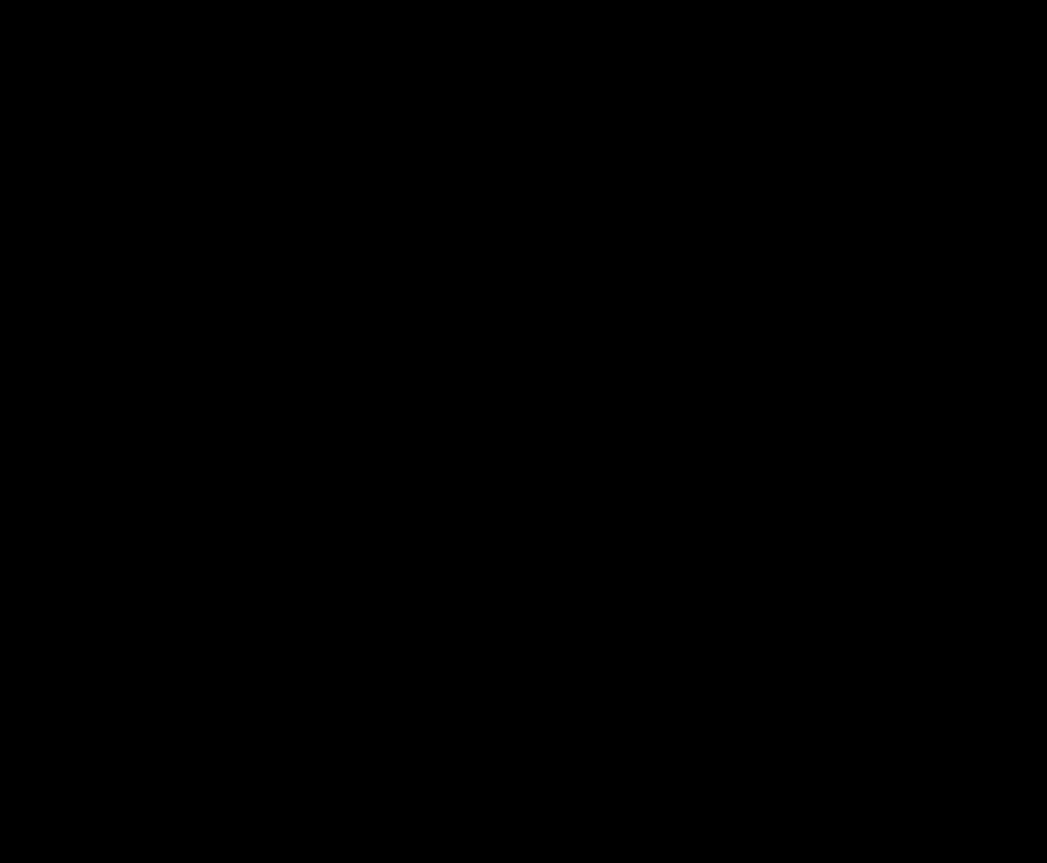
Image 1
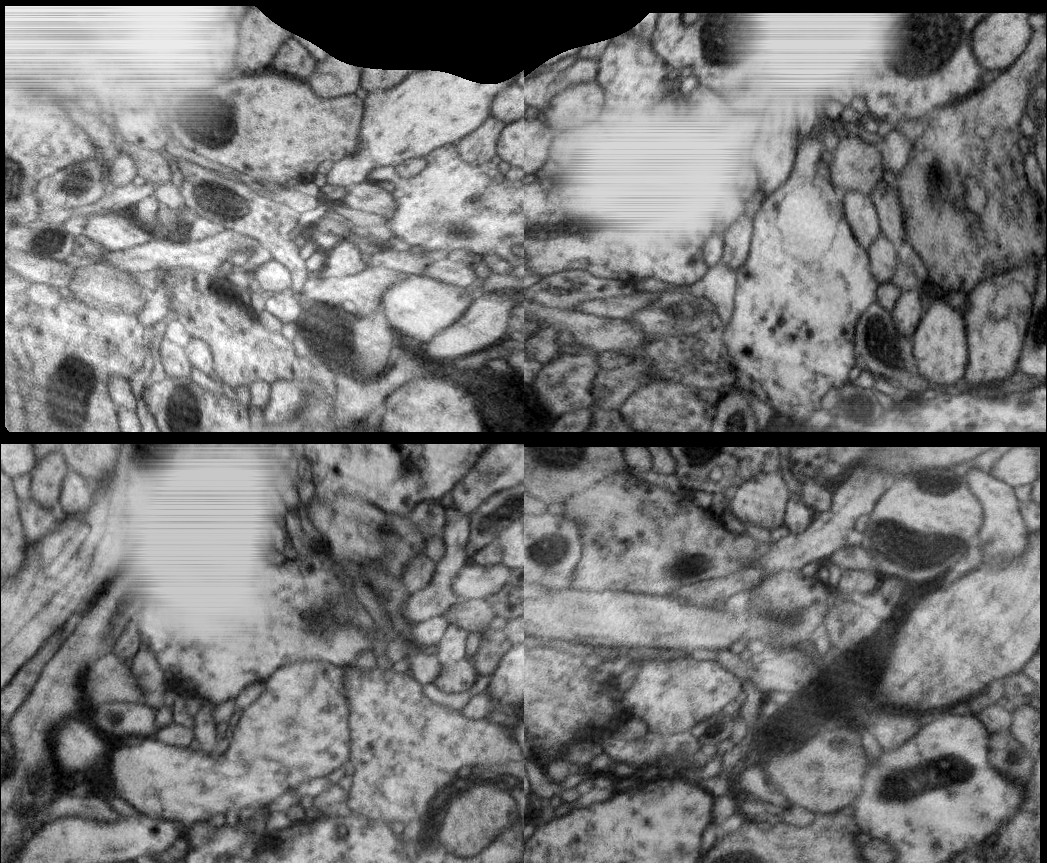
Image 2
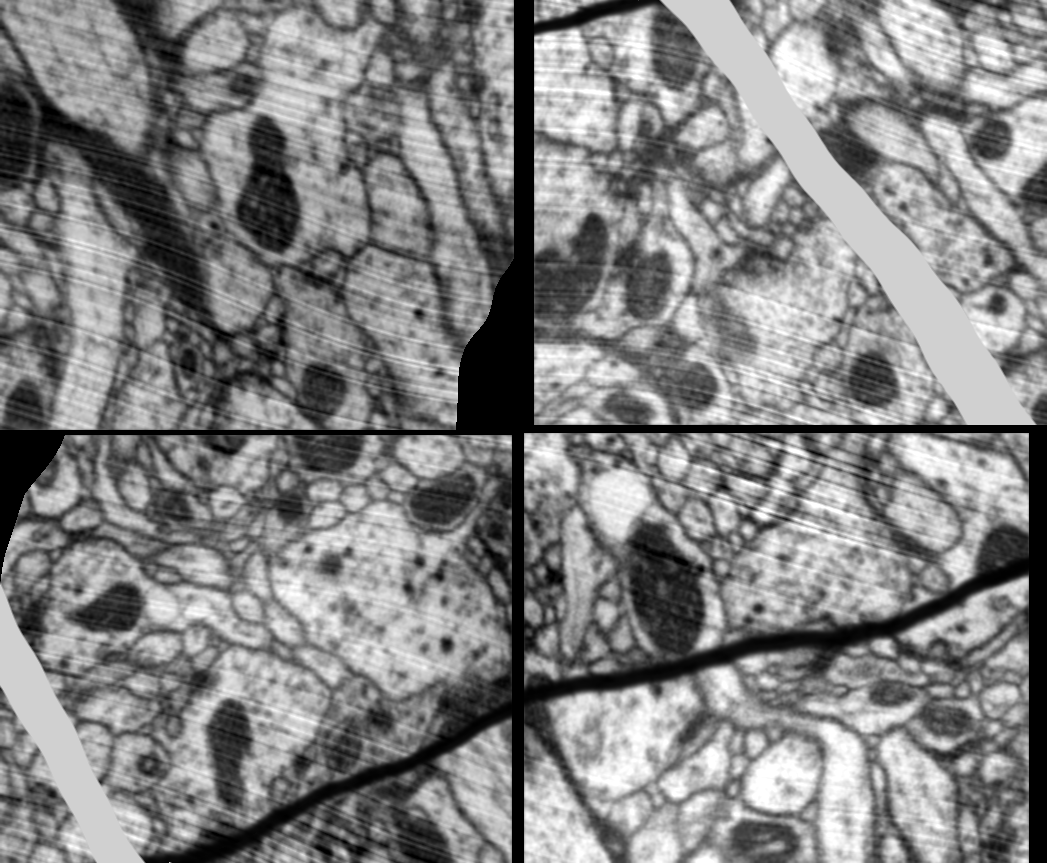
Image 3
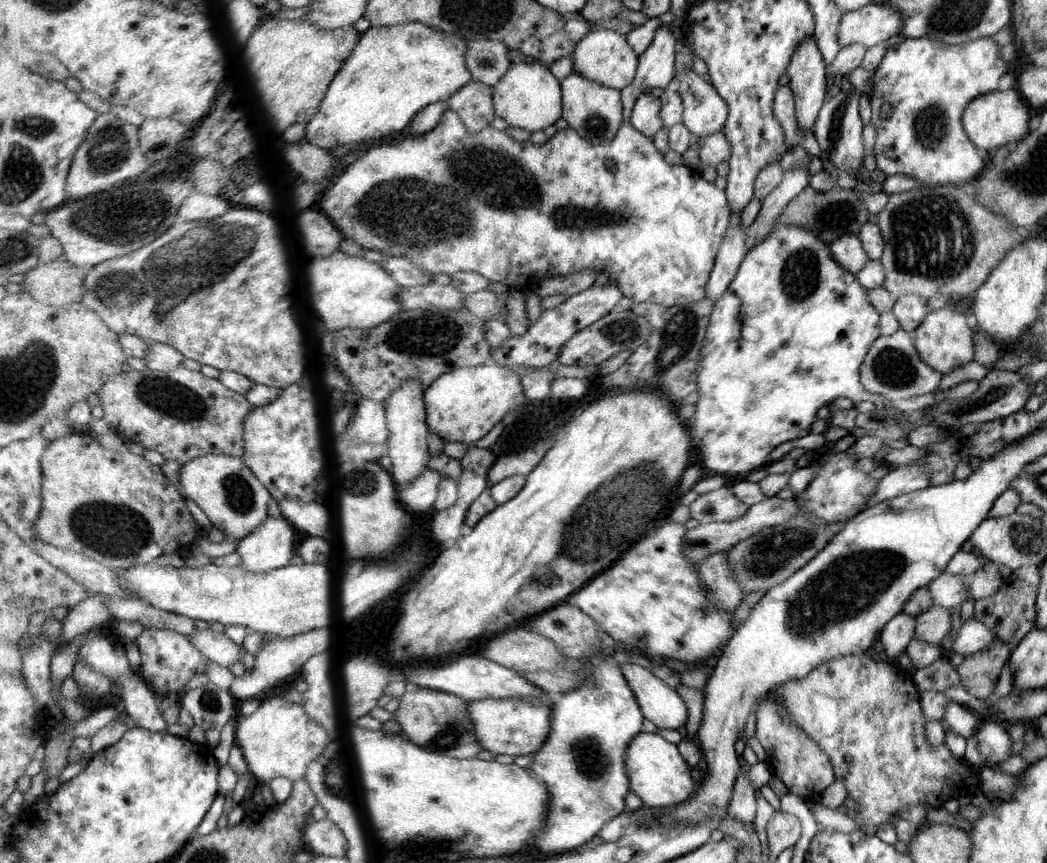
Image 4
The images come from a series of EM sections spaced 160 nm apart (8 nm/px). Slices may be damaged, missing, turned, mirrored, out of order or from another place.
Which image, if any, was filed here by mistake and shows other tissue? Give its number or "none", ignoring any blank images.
none

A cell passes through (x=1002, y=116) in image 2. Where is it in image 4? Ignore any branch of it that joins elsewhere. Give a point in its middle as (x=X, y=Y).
(x=938, y=240)

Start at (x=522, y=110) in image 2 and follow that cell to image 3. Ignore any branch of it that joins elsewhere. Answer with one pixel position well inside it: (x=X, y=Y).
(x=557, y=9)

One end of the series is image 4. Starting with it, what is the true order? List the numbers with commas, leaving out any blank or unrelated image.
4, 3, 2

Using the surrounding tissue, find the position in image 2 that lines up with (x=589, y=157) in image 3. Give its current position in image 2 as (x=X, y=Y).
(x=323, y=155)

